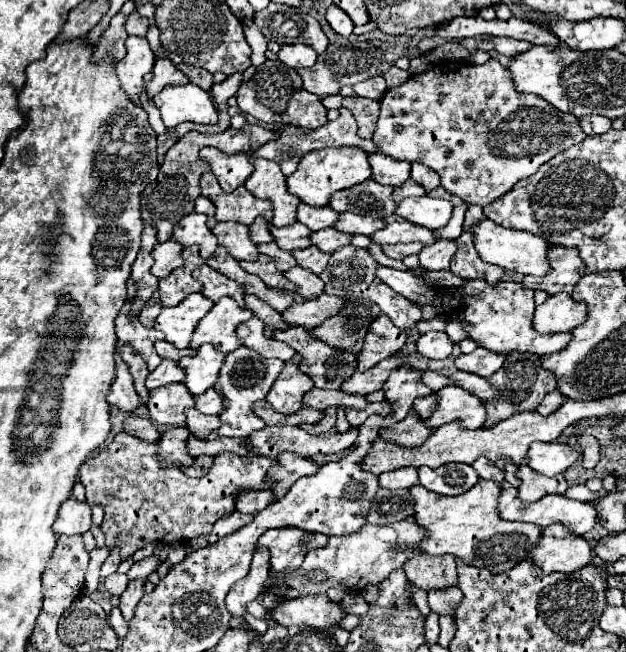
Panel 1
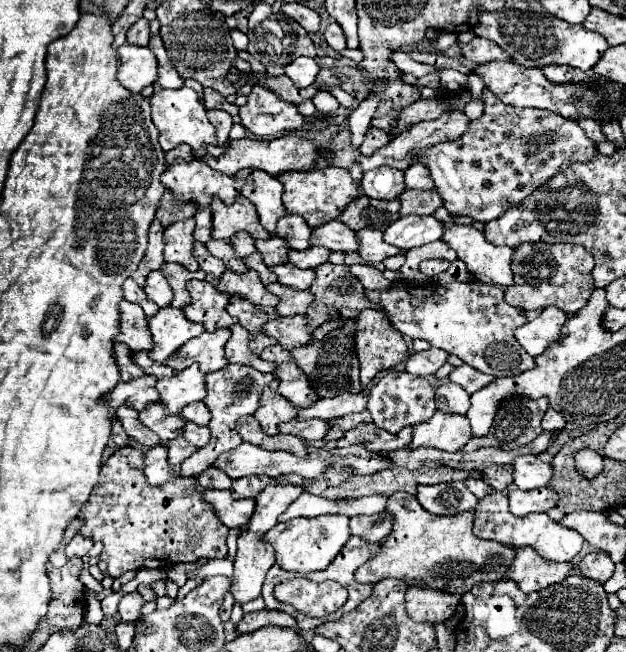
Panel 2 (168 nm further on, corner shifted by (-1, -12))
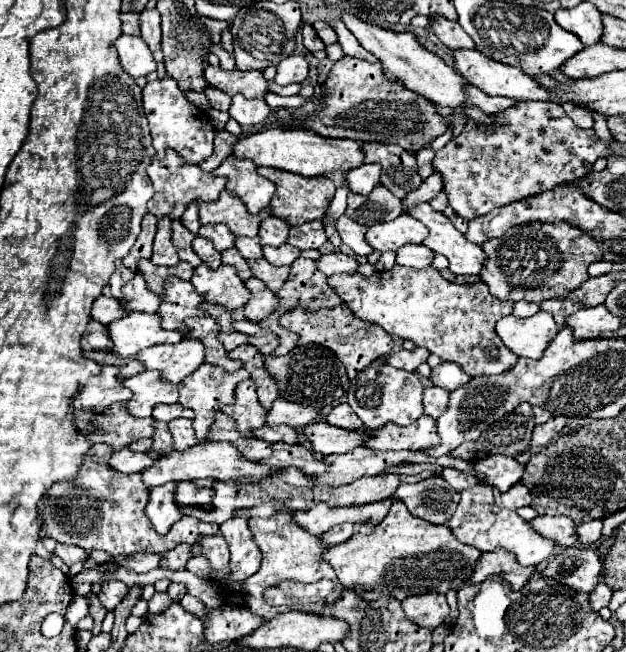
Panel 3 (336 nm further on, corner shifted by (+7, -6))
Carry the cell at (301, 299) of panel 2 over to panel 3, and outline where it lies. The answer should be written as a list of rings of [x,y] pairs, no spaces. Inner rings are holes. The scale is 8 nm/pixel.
[[[250,278],[246,282],[246,286],[252,292],[250,302],[244,306],[244,314],[248,320],[252,322],[260,322],[264,320],[268,314],[272,314],[272,310],[276,310],[276,306],[280,306],[280,298],[276,298],[274,292],[270,292],[264,282],[260,282],[258,278]]]

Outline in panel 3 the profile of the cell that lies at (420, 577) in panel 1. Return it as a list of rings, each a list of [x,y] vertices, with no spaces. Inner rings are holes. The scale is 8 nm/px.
[[[436,592],[416,594],[416,596],[404,598],[402,600],[402,610],[406,612],[408,620],[412,620],[418,626],[430,628],[430,630],[440,626],[450,612],[446,596],[436,594]]]

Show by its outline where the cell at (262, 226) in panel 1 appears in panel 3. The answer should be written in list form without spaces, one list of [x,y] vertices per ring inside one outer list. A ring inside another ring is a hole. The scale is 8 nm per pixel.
[[[224,224],[200,226],[198,236],[204,236],[204,238],[212,240],[214,248],[216,248],[216,250],[220,250],[220,252],[224,252],[224,250],[232,248],[232,246],[234,246],[234,238],[236,238],[236,236],[234,236],[234,234],[224,226]]]

